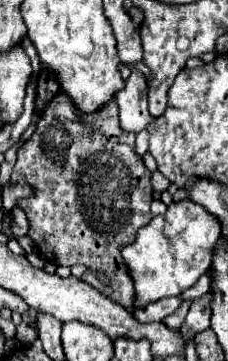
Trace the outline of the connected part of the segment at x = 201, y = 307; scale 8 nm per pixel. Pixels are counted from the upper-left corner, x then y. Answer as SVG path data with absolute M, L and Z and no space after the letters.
M210 295L196 299L186 315L184 325L180 327L184 339L192 339L198 331L204 331L210 327Z

